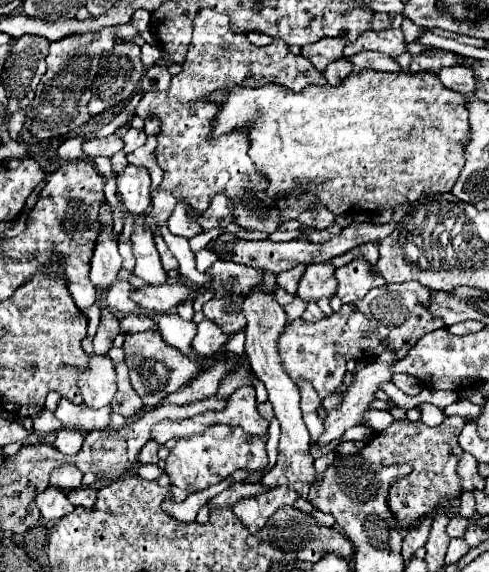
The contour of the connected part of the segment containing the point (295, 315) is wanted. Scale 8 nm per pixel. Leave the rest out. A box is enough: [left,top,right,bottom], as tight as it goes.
[284,297,308,325]

